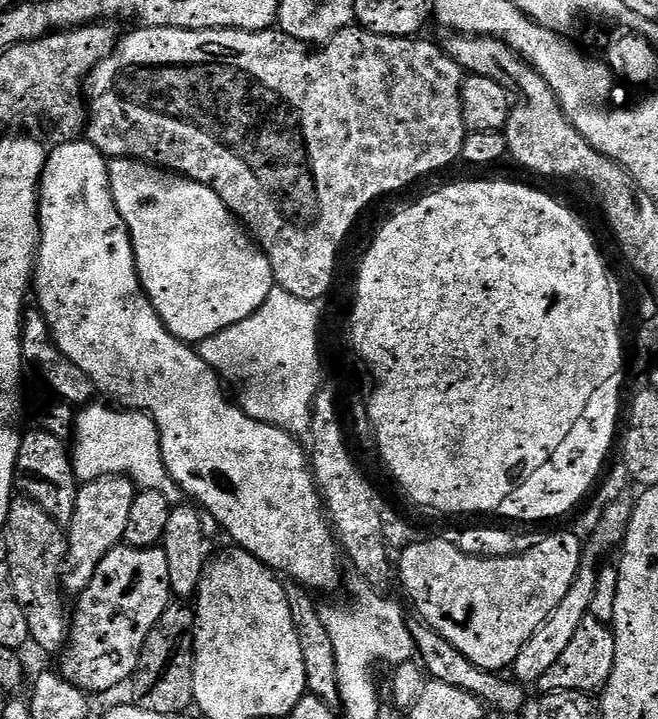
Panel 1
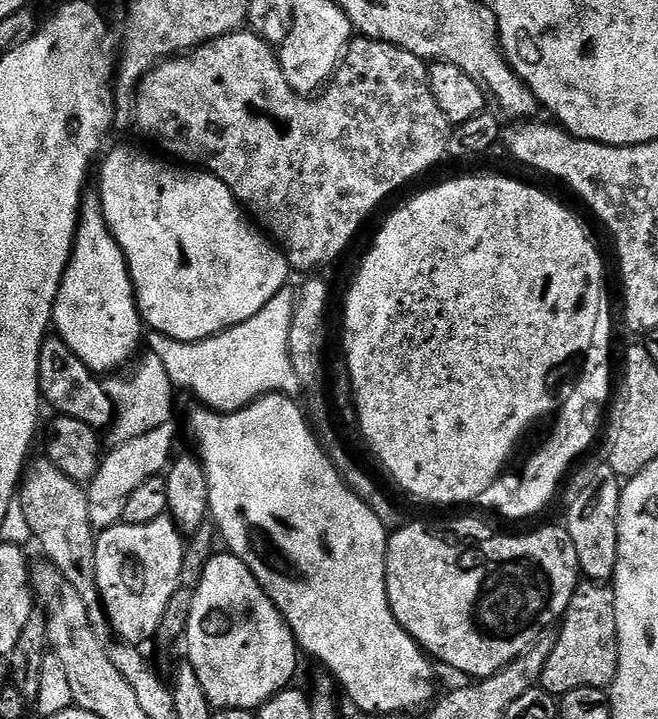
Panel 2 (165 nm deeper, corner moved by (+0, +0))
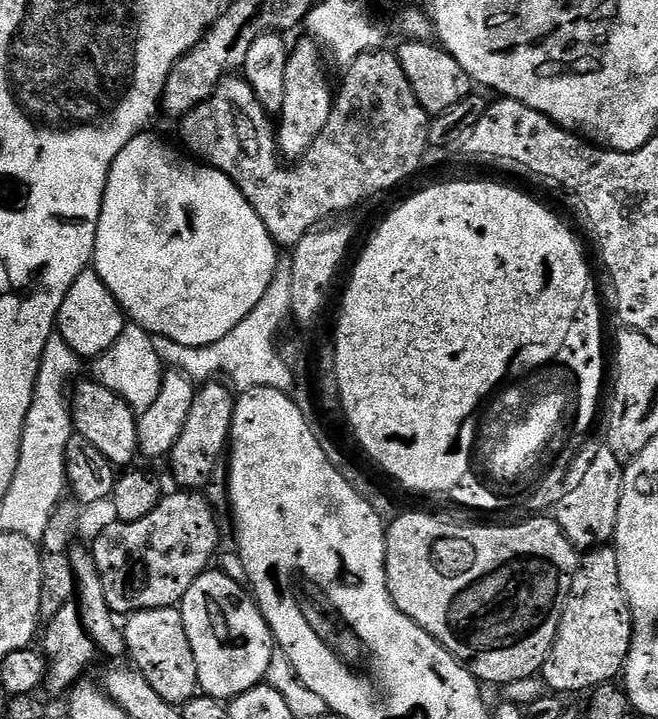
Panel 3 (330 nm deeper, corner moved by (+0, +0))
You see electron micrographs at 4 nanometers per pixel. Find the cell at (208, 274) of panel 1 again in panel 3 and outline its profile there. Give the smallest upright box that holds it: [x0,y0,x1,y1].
[94,130,278,348]

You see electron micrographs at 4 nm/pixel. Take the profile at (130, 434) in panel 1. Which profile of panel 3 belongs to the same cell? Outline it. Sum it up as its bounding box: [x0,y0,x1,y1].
[91,323,166,414]

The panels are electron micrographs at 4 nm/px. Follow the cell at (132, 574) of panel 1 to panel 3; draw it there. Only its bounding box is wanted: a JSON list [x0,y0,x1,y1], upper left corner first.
[90,490,220,614]

